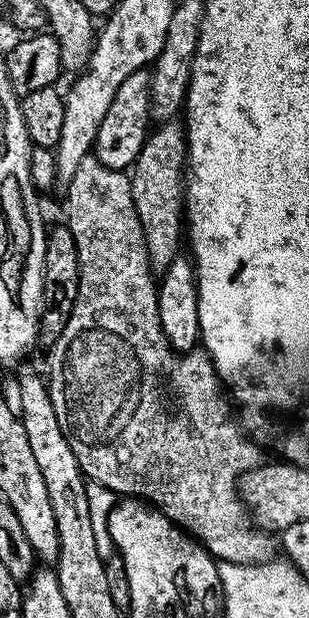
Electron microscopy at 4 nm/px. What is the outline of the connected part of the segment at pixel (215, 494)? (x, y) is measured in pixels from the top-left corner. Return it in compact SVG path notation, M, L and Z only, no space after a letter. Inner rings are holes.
M90 153L84 158L82 165L78 165L74 177L66 185L66 191L68 191L68 218L66 218L66 224L77 245L80 276L78 277L77 300L74 301L70 319L66 322L66 327L61 336L50 348L52 360L48 363L48 371L46 370L46 382L48 384L48 396L54 405L54 413L58 417L58 425L62 429L70 449L74 449L74 457L78 461L81 471L89 480L108 486L110 490L116 492L117 496L141 497L159 507L161 513L170 522L175 523L177 527L195 537L200 546L217 560L226 563L269 562L275 556L272 554L278 551L277 540L275 543L272 540L275 538L269 532L253 523L252 516L249 515L243 499L240 498L238 486L240 474L243 471L259 467L262 456L260 456L259 449L247 439L249 436L246 434L245 428L238 422L237 416L234 414L233 404L230 402L229 396L222 390L220 378L216 376L214 365L207 354L200 349L176 353L169 345L166 333L162 333L162 321L158 321L158 297L156 296L158 279L148 260L146 237L142 233L142 221L138 221L138 209L134 209L131 178L125 172L108 169L106 165L102 165L102 161L96 159L95 154ZM175 397L178 398L180 413L172 416L165 403L170 402Z

